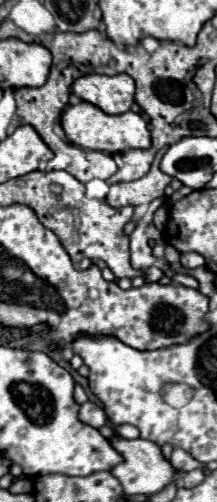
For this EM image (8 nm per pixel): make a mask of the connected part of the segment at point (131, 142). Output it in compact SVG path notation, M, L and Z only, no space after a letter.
M80 102L76 106L68 106L62 114L62 130L66 134L66 140L74 146L80 146L84 150L100 150L108 154L124 152L128 148L150 148L150 132L140 114L124 112L124 114L104 114L100 108Z

